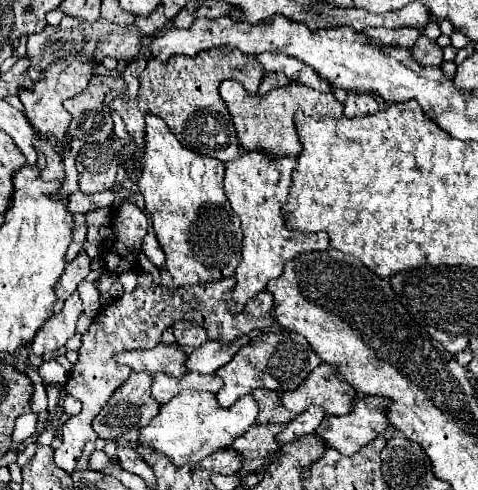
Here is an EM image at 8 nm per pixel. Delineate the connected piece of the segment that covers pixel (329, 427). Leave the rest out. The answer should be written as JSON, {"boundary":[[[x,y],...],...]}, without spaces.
{"boundary":[[[378,396],[356,398],[354,408],[348,414],[344,414],[344,416],[326,416],[322,420],[322,424],[318,426],[318,434],[326,440],[326,444],[330,448],[336,448],[344,456],[352,456],[362,446],[370,444],[370,440],[374,440],[378,434],[382,434],[388,428],[388,418],[384,414],[384,410],[388,406],[390,406],[390,400],[386,400],[386,398],[378,398]]]}

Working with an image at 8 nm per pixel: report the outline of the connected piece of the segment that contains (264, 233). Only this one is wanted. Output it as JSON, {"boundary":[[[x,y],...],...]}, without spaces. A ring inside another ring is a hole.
{"boundary":[[[252,150],[238,156],[232,162],[226,162],[224,192],[232,210],[240,216],[242,232],[244,232],[242,260],[236,268],[238,282],[234,288],[234,300],[242,306],[248,300],[252,300],[258,292],[262,292],[270,278],[278,278],[282,274],[286,260],[302,252],[326,250],[330,244],[326,232],[298,234],[286,228],[282,206],[288,200],[288,184],[294,164],[296,158],[270,158],[264,150]]]}

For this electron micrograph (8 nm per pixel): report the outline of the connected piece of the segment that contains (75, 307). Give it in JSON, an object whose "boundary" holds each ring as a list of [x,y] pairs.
{"boundary":[[[74,292],[62,306],[58,314],[46,320],[46,324],[36,332],[32,340],[32,350],[34,354],[44,354],[58,350],[60,346],[66,344],[68,338],[76,334],[76,322],[82,314],[82,300],[78,292]]]}

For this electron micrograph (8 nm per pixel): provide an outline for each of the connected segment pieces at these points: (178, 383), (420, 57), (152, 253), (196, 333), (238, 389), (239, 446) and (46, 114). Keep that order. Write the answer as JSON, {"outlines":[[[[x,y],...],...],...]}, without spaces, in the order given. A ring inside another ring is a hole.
{"outlines":[[[[156,374],[156,376],[154,376],[152,396],[154,396],[160,404],[172,400],[180,390],[182,390],[182,380],[180,380],[180,378],[166,376],[166,374]]],[[[420,36],[410,50],[412,50],[412,56],[422,66],[440,66],[442,64],[442,48],[426,36]]],[[[148,230],[148,234],[142,240],[142,252],[158,270],[166,268],[166,256],[164,256],[164,252],[162,252],[162,248],[160,248],[152,230]]],[[[176,322],[172,328],[174,328],[176,342],[182,344],[182,346],[198,348],[200,344],[204,344],[208,340],[208,334],[206,334],[206,330],[200,324],[194,324],[194,322]]],[[[288,330],[262,332],[258,338],[250,340],[248,346],[240,348],[236,352],[236,356],[216,372],[216,376],[220,376],[224,380],[224,386],[216,394],[218,404],[222,408],[230,408],[236,400],[254,392],[256,388],[272,390],[272,392],[280,392],[280,394],[294,390],[320,364],[322,364],[320,356],[312,350],[312,346],[306,342],[304,336],[288,332]]],[[[254,424],[246,434],[238,436],[234,440],[234,448],[236,452],[240,452],[244,456],[246,462],[246,472],[258,472],[264,466],[266,456],[274,454],[278,450],[278,442],[276,442],[276,434],[282,430],[282,424]]],[[[66,56],[58,64],[48,66],[44,70],[44,74],[42,74],[42,80],[38,80],[34,84],[34,88],[30,88],[30,90],[22,88],[22,92],[18,92],[18,98],[24,104],[24,116],[28,118],[30,126],[42,138],[50,138],[52,136],[62,152],[68,148],[68,144],[72,140],[70,134],[68,134],[68,126],[72,122],[72,116],[64,110],[62,102],[66,98],[76,96],[76,94],[80,94],[80,92],[86,90],[90,78],[94,76],[94,66],[92,64],[94,62],[82,62],[80,56]]]]}

